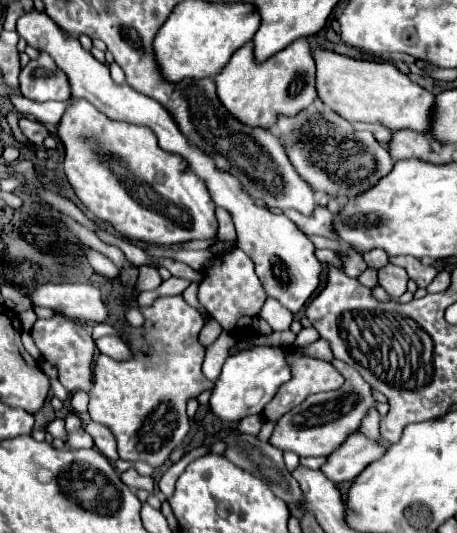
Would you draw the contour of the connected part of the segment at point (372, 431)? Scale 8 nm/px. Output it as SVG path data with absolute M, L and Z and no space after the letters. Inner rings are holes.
M374 409L374 411L370 411L370 413L366 415L366 419L362 421L362 425L360 425L360 431L358 431L358 433L366 435L366 437L370 437L370 439L380 439L380 431L378 431L378 419L380 419L378 411L376 411L376 409Z

